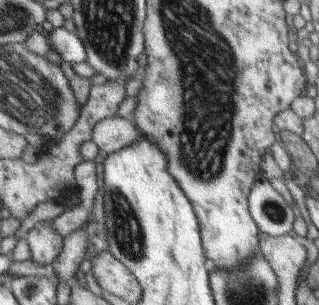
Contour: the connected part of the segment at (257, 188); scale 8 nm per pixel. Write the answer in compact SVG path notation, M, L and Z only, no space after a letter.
M267 179L253 182L247 196L247 206L261 232L274 237L291 233L297 216Z

